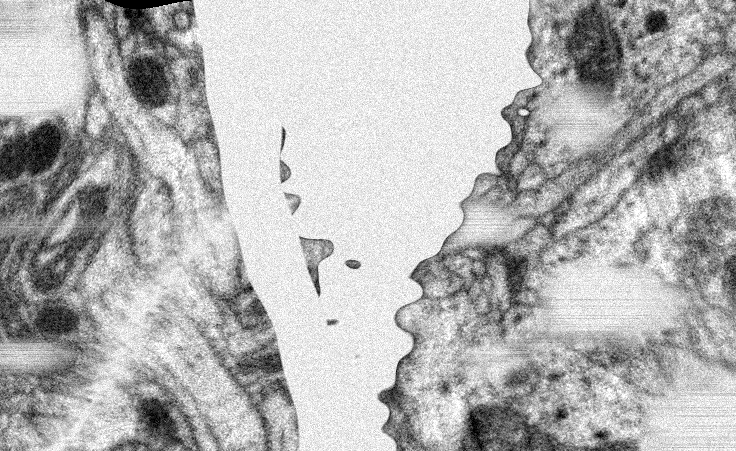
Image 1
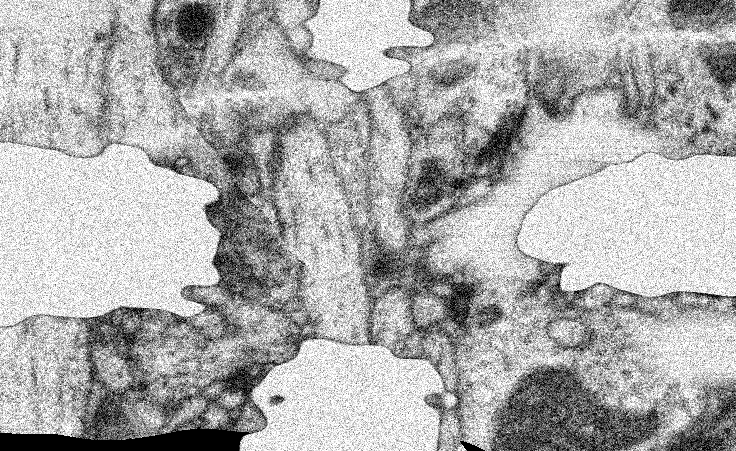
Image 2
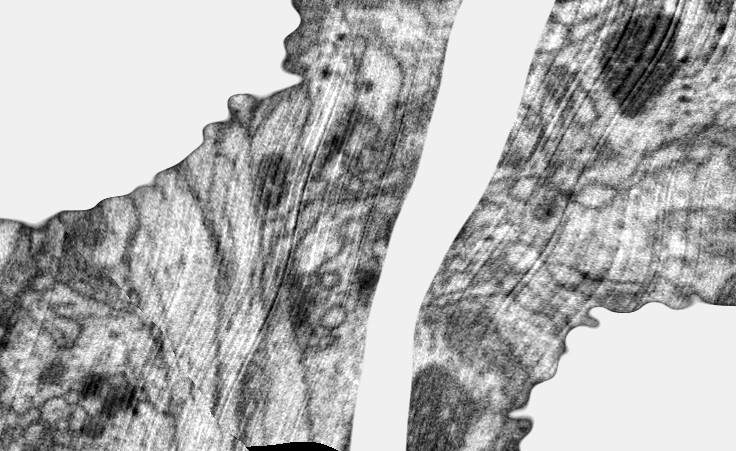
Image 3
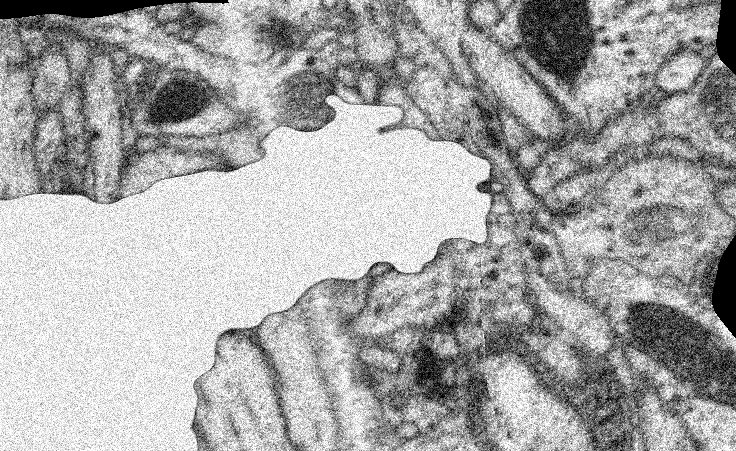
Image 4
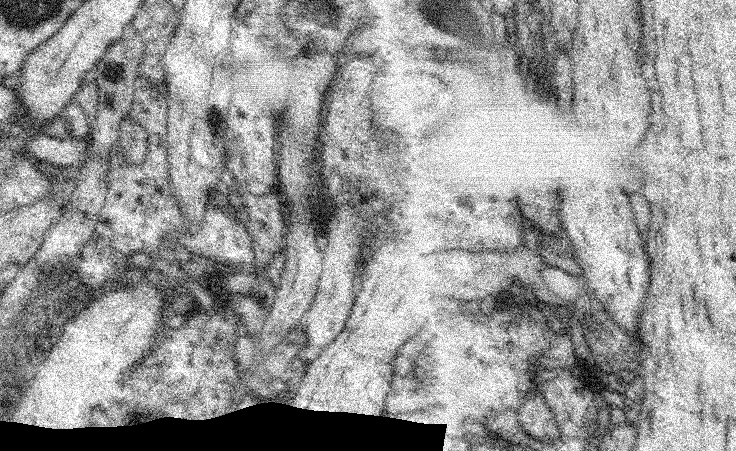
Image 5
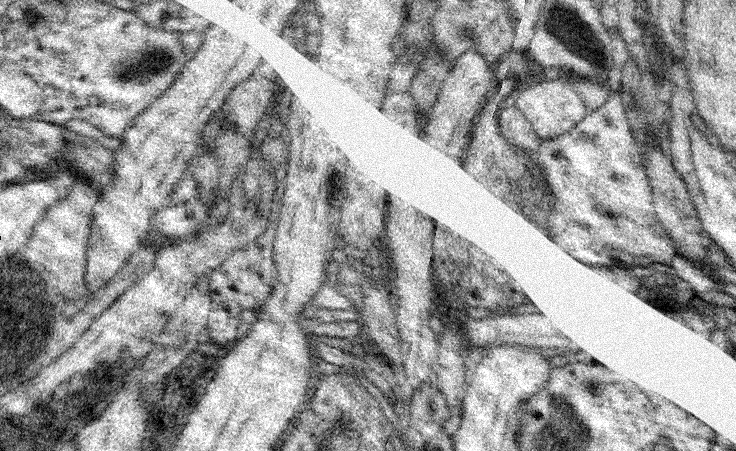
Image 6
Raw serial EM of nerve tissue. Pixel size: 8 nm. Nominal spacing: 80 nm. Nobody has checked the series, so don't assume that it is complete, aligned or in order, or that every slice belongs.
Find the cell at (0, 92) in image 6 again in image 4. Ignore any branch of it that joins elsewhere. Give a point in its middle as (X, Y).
(678, 74)

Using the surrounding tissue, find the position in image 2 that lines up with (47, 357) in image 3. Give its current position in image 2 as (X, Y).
(188, 353)

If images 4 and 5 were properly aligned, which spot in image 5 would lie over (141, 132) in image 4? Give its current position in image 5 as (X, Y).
(478, 39)

